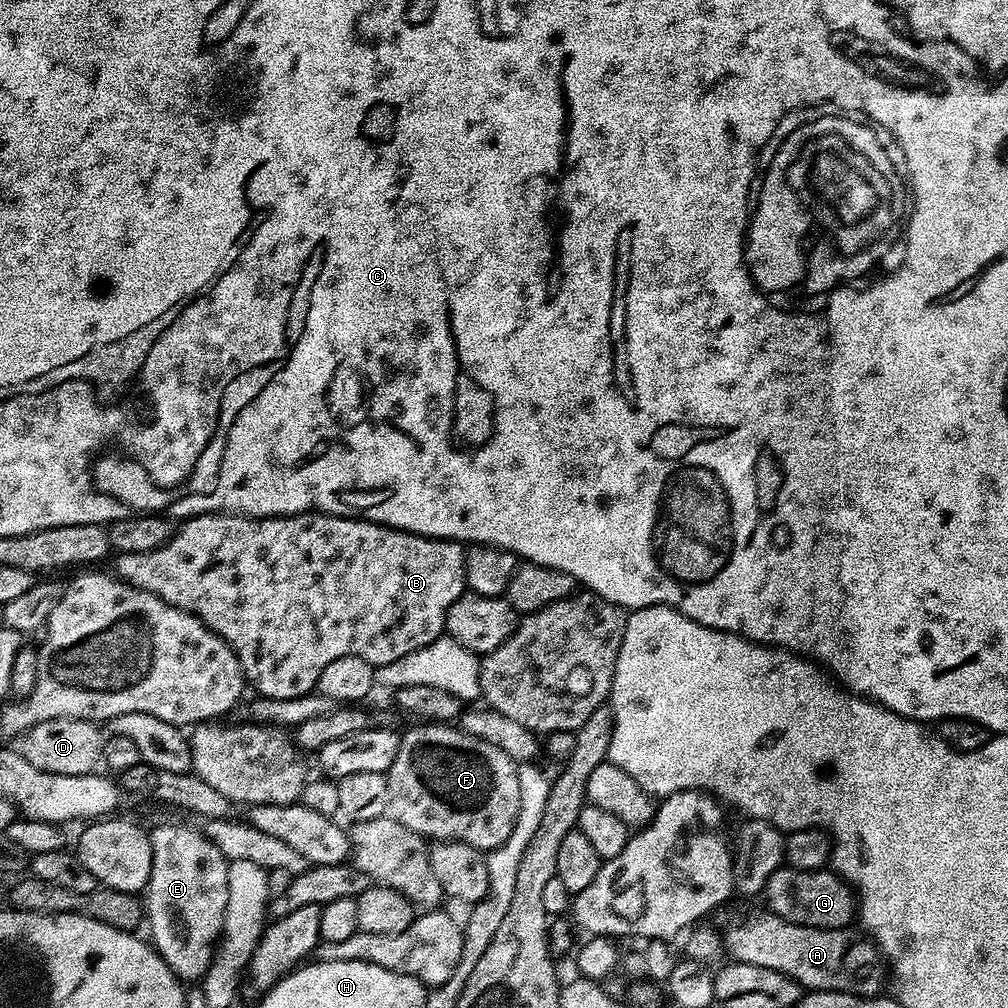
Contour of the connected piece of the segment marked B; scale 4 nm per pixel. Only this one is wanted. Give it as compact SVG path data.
M207 512L201 516L190 516L184 524L175 529L165 544L149 552L138 554L119 553L115 557L115 575L127 580L136 588L154 594L170 606L180 608L196 616L214 634L218 634L230 646L244 671L244 679L260 696L275 700L298 698L313 691L326 666L334 658L357 656L366 658L373 666L389 664L430 642L445 635L444 623L450 606L464 595L464 553L465 545L459 540L435 540L432 536L419 536L413 532L403 532L400 528L389 528L387 524L376 524L373 520L361 520L355 516L329 516L326 512L299 512L297 516L262 516L253 518L235 512Z

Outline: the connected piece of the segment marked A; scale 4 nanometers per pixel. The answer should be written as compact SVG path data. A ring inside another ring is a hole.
M761 910L744 916L741 920L732 920L728 929L722 932L722 948L728 952L738 964L762 966L766 970L778 970L778 974L786 974L800 983L801 989L813 992L845 992L855 996L879 996L886 984L886 961L880 955L876 941L859 931L852 932L848 928L815 928L814 926L798 926L794 922L786 922L774 913Z

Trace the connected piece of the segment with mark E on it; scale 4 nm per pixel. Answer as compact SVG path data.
M160 824L151 829L152 869L146 889L146 928L152 931L151 943L174 975L181 981L199 981L214 959L214 949L224 930L226 894L228 893L228 866L230 861L204 836L199 827L187 828L184 824Z

